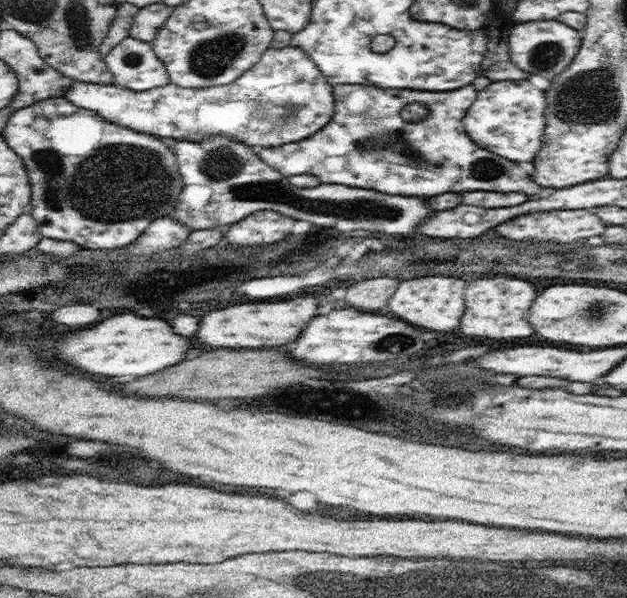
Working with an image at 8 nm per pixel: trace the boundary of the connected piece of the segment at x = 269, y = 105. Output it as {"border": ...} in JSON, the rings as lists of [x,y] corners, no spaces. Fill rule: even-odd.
{"border":[[[294,46],[276,49],[268,47],[261,60],[252,68],[227,85],[198,88],[182,88],[172,82],[166,86],[144,91],[134,91],[113,84],[103,85],[92,82],[74,81],[66,89],[66,98],[74,105],[90,109],[106,121],[118,123],[138,132],[154,135],[171,142],[175,139],[202,141],[212,135],[226,135],[248,146],[273,147],[298,142],[312,136],[330,122],[335,111],[333,85],[302,49]]]}

